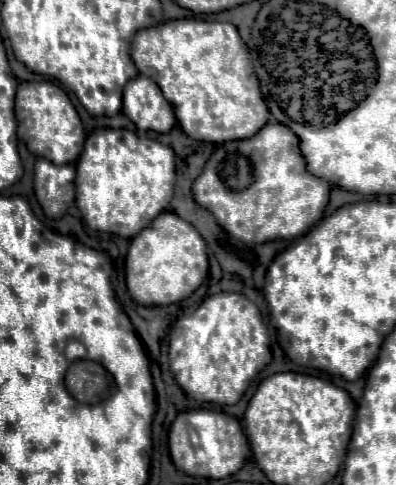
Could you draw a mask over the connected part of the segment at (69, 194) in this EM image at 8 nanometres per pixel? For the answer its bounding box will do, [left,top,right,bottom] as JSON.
[33,158,75,218]

